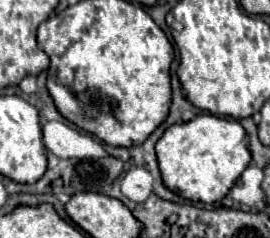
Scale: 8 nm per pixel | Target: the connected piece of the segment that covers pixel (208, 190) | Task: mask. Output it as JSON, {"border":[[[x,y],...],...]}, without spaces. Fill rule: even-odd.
{"border":[[[199,114],[189,122],[171,124],[155,144],[163,184],[185,200],[219,202],[251,162],[251,152],[243,144],[243,138],[245,130],[239,122],[213,114]]]}

